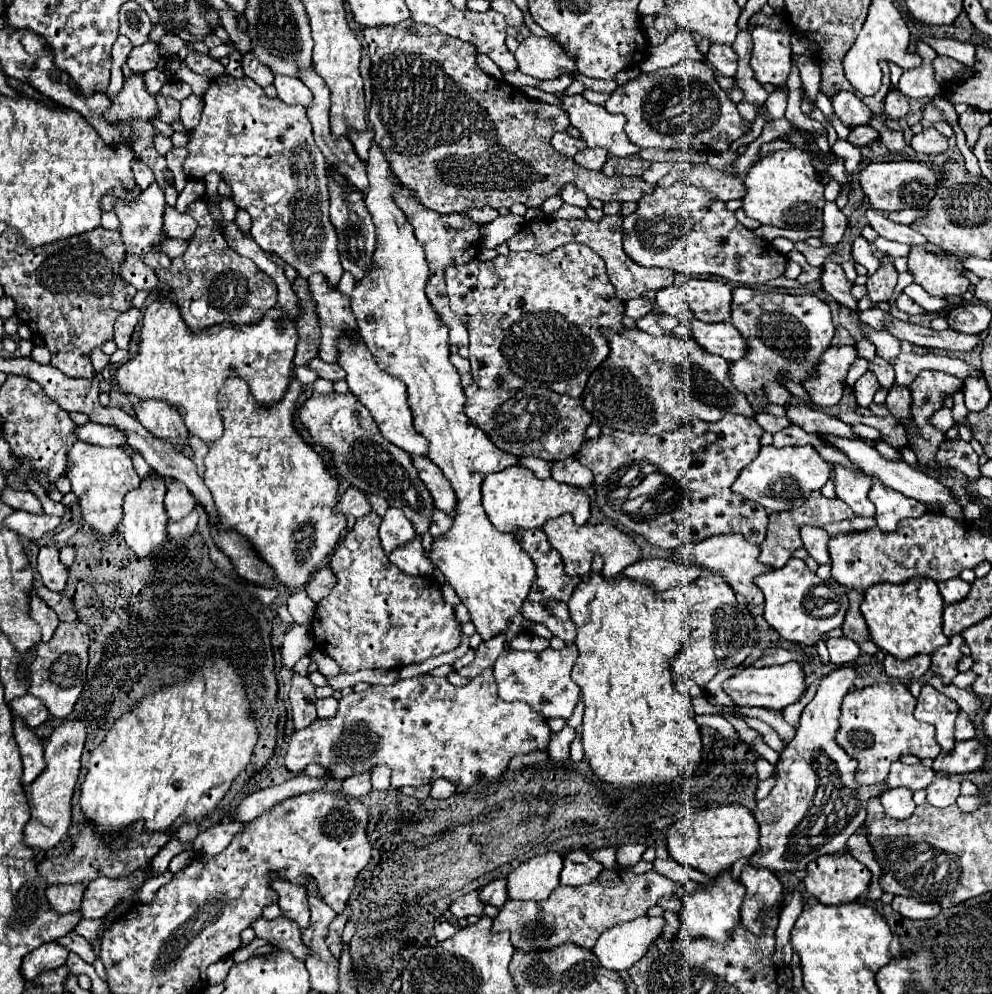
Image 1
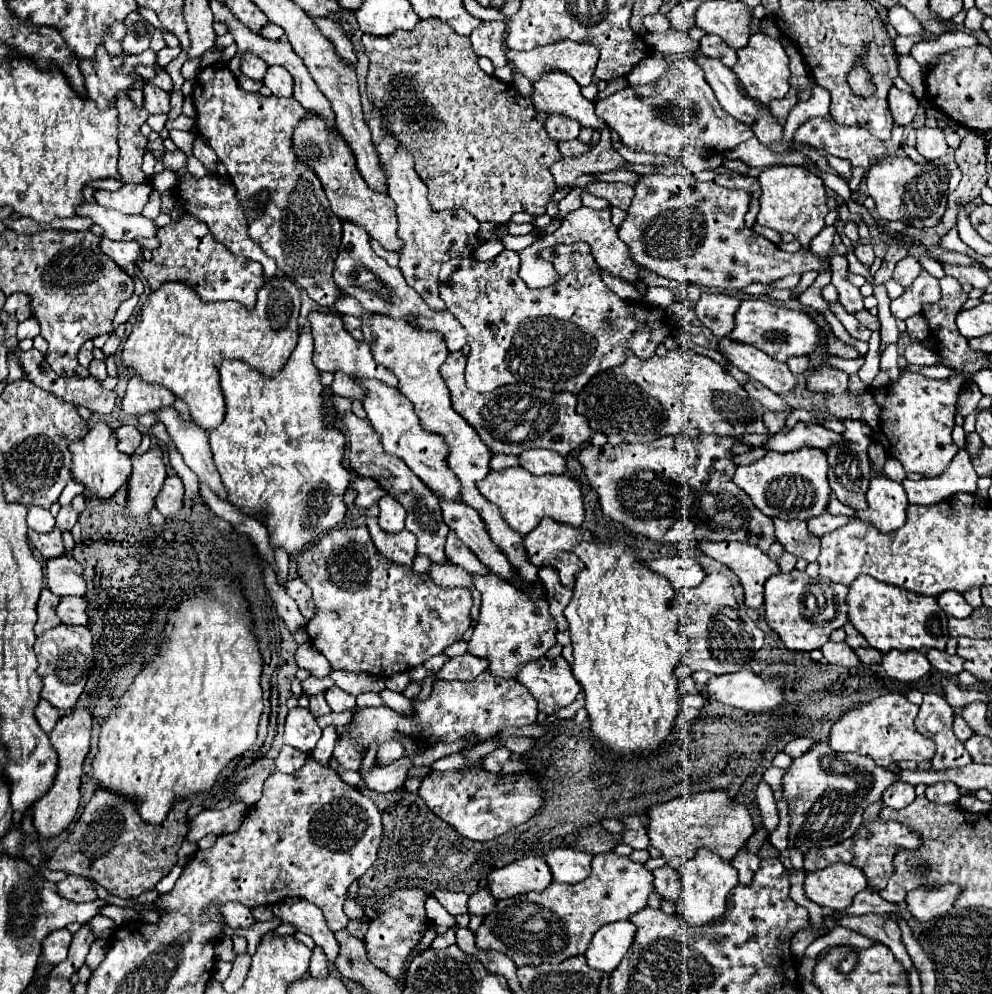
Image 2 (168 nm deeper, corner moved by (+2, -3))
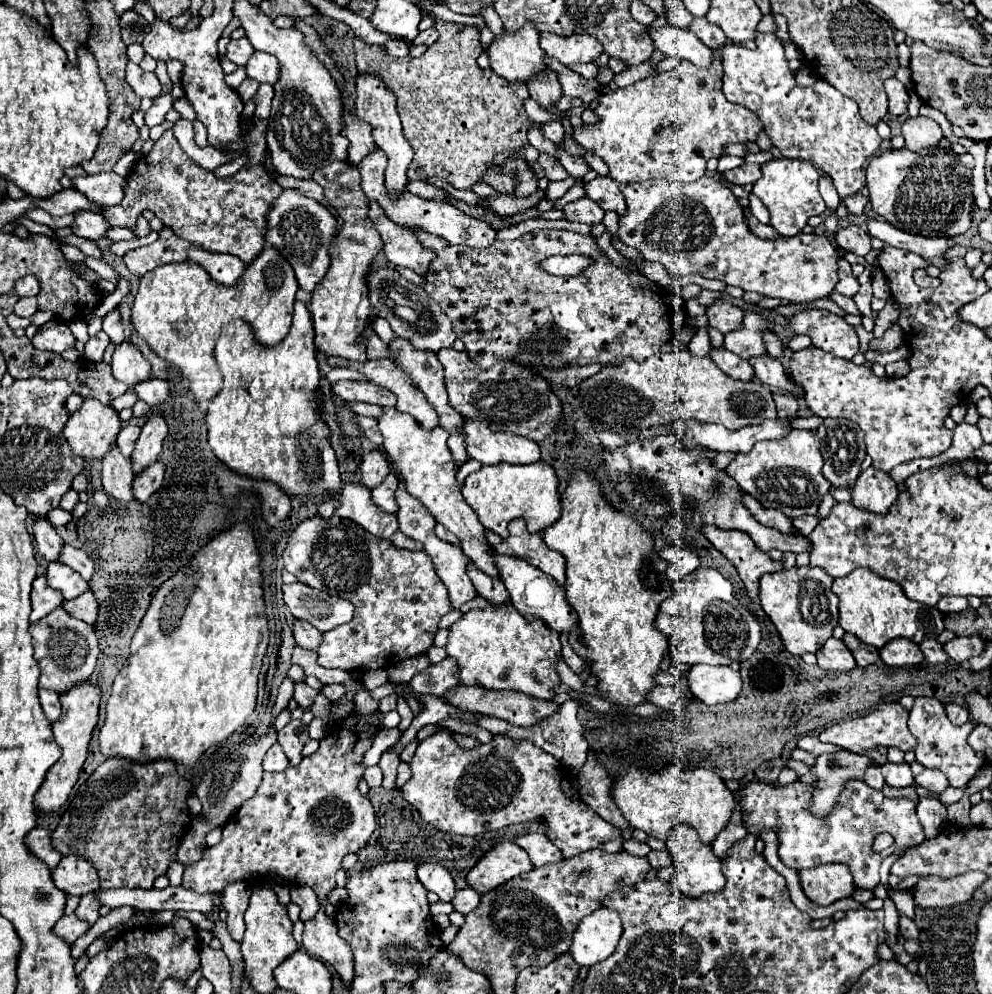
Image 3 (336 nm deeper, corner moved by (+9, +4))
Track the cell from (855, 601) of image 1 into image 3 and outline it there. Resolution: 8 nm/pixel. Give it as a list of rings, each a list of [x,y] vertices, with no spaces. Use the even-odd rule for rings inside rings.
[[[850,633],[844,635],[844,643],[846,643],[846,647],[850,649],[850,653],[854,655],[858,667],[868,667],[868,665],[872,665],[872,663],[876,663],[876,661],[880,659],[876,647],[864,645],[862,641],[854,639],[854,635],[850,635]]]

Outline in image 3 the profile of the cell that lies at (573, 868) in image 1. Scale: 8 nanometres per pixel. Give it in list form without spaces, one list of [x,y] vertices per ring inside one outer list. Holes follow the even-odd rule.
[[[530,833],[516,839],[516,845],[524,849],[532,861],[534,867],[542,867],[546,863],[562,861],[562,853],[544,833]]]

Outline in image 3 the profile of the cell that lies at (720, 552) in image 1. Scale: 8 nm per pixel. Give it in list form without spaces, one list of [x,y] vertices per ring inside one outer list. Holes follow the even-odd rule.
[[[706,525],[704,535],[720,553],[724,553],[734,563],[740,579],[746,585],[748,597],[758,597],[760,577],[764,573],[776,573],[784,569],[780,561],[770,559],[768,553],[762,553],[758,547],[754,547],[754,541],[744,531],[724,531],[716,525]]]

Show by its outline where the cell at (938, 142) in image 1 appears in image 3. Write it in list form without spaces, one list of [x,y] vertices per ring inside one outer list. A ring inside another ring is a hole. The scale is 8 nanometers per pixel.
[[[918,115],[902,125],[902,137],[906,139],[906,149],[920,151],[924,147],[936,145],[942,139],[942,129],[936,121]]]

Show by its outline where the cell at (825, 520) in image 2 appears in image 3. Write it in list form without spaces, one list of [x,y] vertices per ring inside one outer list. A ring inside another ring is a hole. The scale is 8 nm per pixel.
[[[798,517],[798,519],[792,519],[792,525],[798,527],[798,531],[800,531],[802,537],[808,537],[818,523],[820,523],[818,517]]]

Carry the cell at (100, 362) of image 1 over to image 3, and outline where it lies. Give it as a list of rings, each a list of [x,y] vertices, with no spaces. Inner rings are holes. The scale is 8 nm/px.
[[[52,319],[48,323],[44,323],[42,327],[38,327],[36,335],[32,337],[34,347],[38,347],[40,351],[54,351],[54,353],[62,353],[68,347],[74,347],[74,335],[68,329],[66,323]]]

